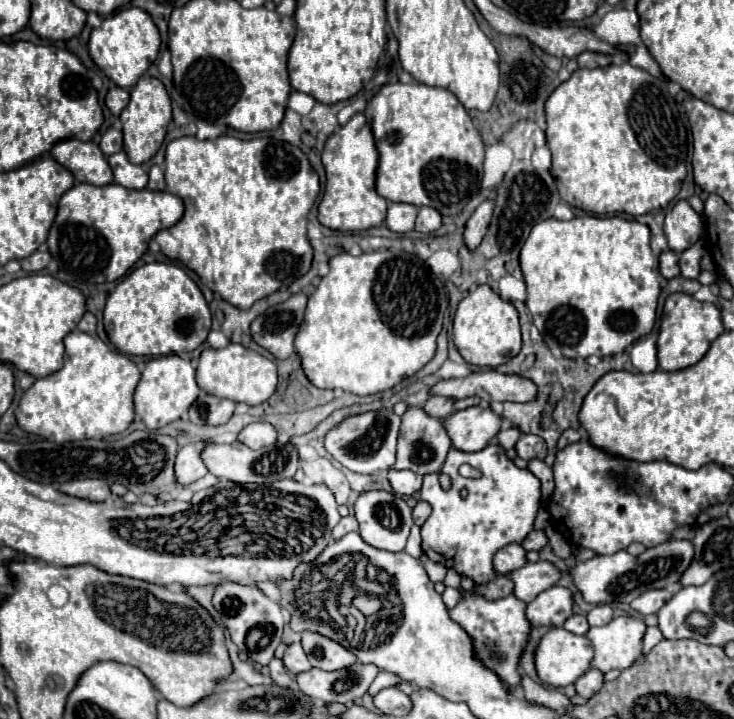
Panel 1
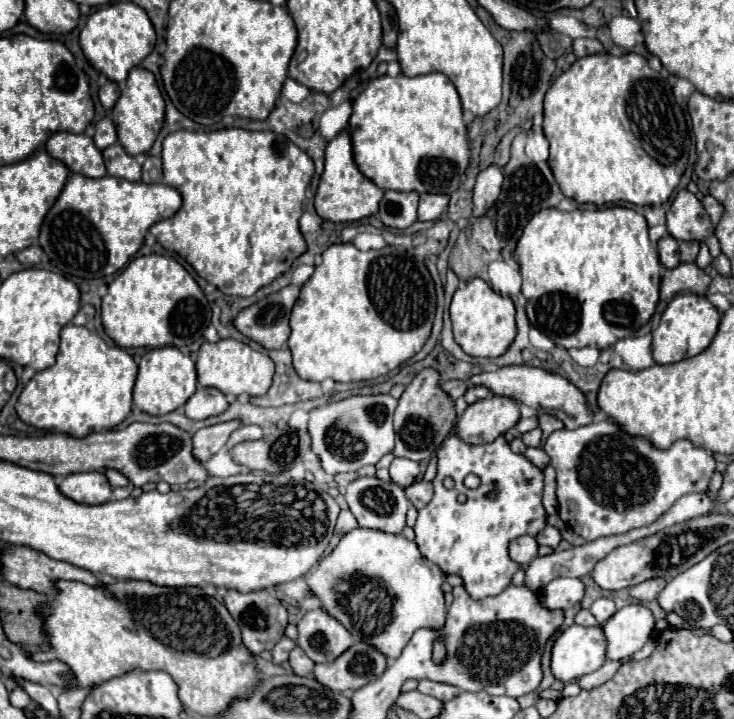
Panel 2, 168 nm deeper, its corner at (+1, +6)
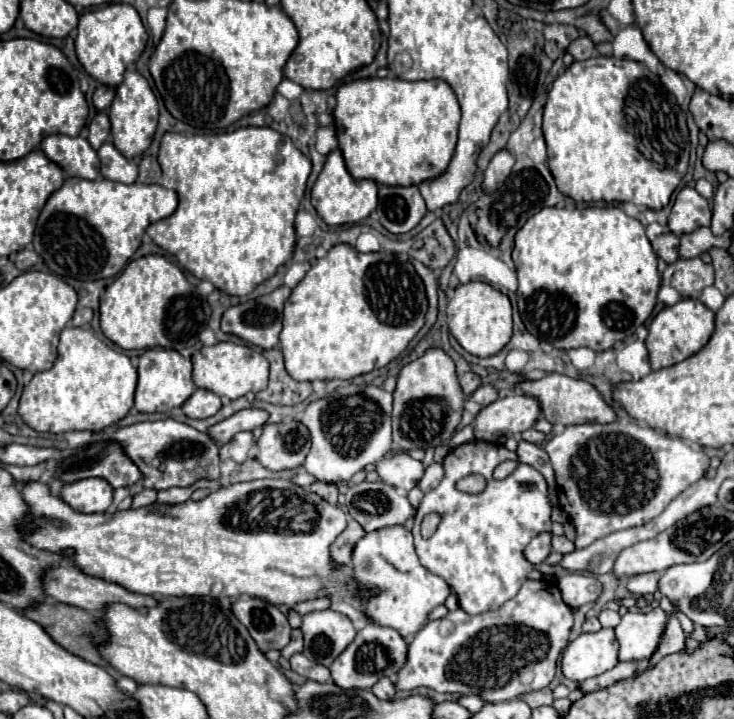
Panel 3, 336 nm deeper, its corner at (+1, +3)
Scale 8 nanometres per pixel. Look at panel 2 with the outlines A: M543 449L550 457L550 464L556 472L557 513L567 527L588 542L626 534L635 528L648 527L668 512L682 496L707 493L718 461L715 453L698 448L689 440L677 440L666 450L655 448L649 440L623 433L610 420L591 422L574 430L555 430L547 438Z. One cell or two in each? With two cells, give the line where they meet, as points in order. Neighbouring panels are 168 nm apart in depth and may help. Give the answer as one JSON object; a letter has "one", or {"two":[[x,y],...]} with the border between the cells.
{"A":"one"}

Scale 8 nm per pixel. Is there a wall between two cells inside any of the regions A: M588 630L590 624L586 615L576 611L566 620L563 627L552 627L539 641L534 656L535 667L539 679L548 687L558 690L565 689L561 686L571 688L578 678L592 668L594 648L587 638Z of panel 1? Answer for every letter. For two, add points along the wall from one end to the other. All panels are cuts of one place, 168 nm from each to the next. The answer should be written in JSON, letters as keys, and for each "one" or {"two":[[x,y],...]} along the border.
{"A":{"two":[[561,627],[577,634],[586,635]]}}

